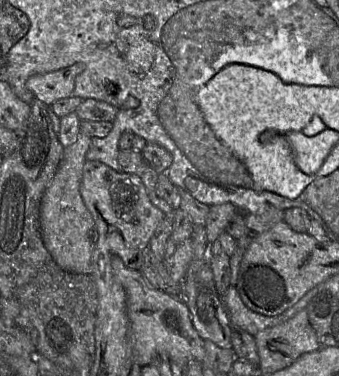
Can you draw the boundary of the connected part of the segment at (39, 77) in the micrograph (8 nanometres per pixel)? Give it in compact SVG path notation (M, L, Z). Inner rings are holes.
M75 63L56 71L34 74L26 81L26 89L51 106L57 100L72 96L75 79L84 69L83 63Z

